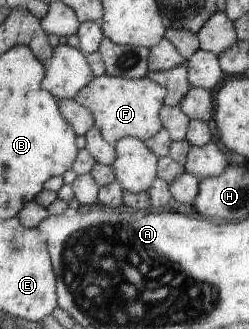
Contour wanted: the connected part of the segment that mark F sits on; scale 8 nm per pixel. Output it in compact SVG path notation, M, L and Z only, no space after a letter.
M107 73L94 77L91 83L81 88L73 98L79 105L91 110L94 126L101 132L103 139L112 146L121 138L133 136L144 142L156 135L163 127L160 109L165 106L168 90L165 86L147 76L129 79Z

